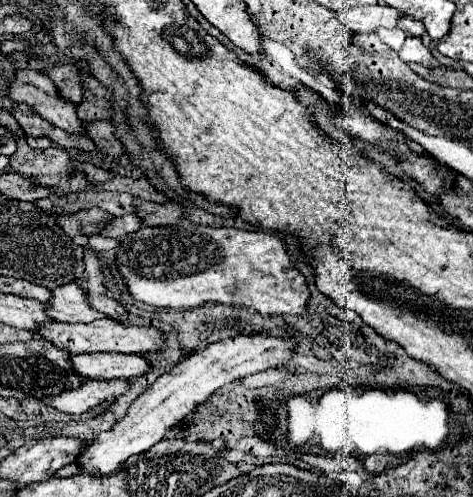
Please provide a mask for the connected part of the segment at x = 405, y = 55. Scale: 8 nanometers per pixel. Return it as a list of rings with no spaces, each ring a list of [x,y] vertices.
[[[408,37],[404,47],[400,49],[400,59],[406,63],[418,63],[426,67],[442,67],[442,63],[422,45],[420,37]]]

